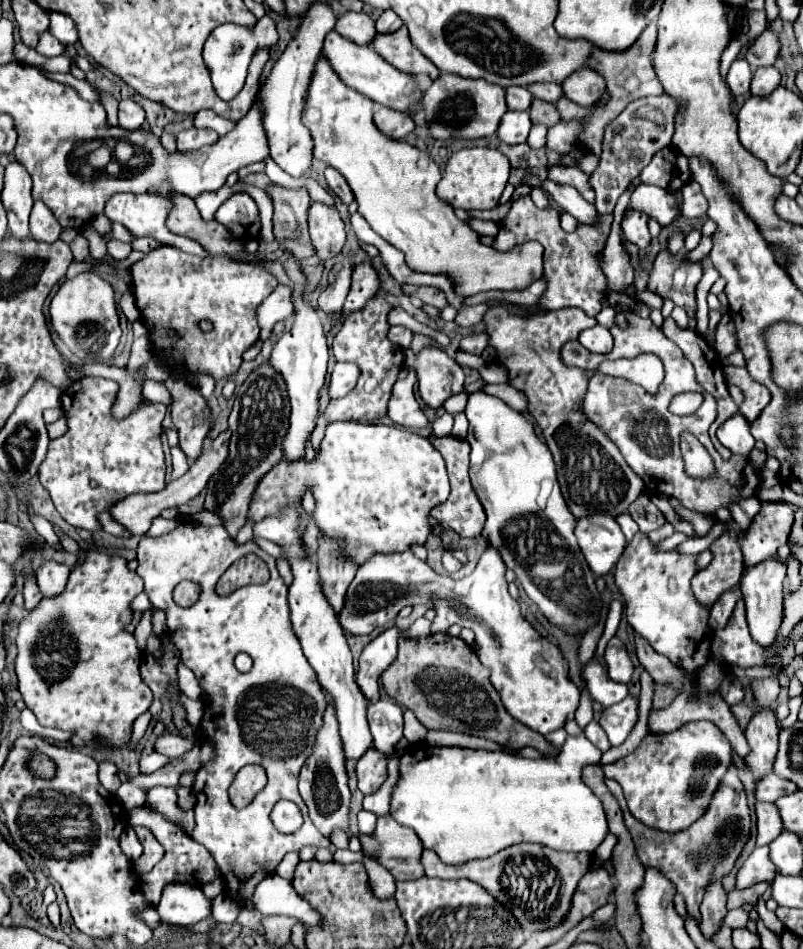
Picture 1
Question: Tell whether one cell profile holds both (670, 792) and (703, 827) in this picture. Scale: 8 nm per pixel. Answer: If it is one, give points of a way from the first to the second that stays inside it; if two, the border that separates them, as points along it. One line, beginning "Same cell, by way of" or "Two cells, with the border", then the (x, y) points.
Two cells, with the border (649, 827), (671, 833), (687, 829), (705, 813), (719, 786)

